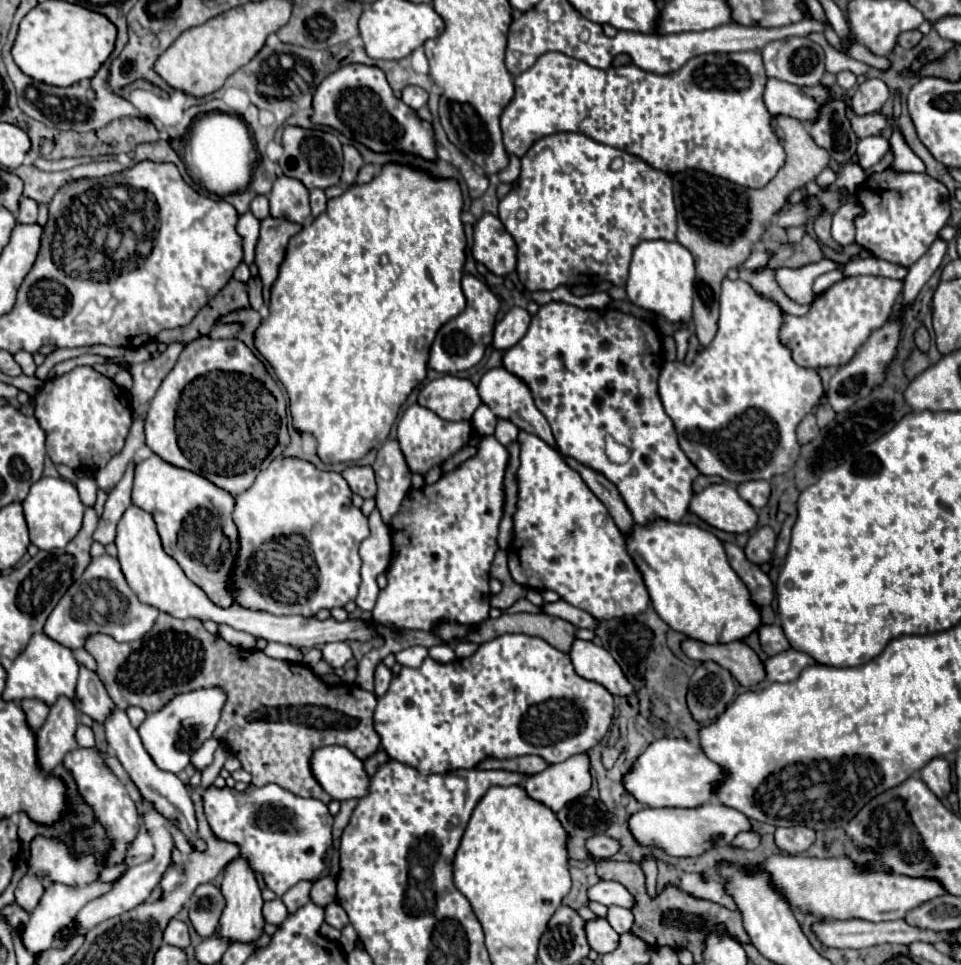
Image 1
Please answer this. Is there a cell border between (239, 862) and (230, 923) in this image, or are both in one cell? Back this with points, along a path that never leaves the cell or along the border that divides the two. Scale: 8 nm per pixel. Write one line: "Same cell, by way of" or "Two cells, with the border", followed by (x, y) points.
Same cell, by way of (233, 893)

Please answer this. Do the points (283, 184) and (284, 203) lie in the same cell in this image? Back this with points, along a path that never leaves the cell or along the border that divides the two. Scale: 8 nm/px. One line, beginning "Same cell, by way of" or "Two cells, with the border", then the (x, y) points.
Same cell, by way of (285, 194)

